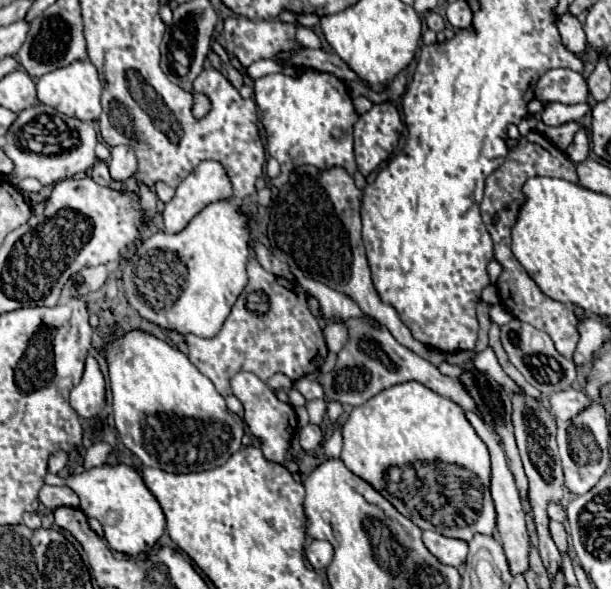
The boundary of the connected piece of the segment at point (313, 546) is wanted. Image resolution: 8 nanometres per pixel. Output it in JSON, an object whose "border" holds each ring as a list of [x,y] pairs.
{"border":[[[313,540],[305,546],[305,556],[307,556],[309,564],[319,572],[319,570],[327,568],[329,562],[333,560],[333,546],[323,540]]]}

